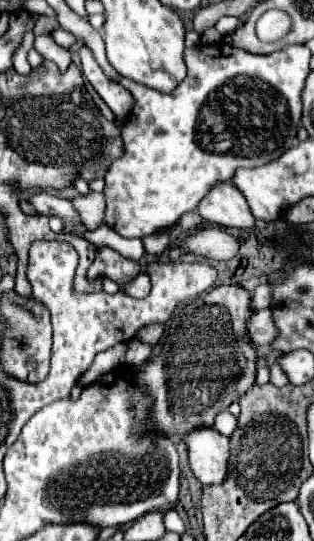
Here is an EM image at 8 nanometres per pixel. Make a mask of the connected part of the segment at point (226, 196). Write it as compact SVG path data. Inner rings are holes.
M219 182L211 186L203 202L199 202L197 210L203 220L219 226L251 228L255 224L255 218L243 194L229 182Z

